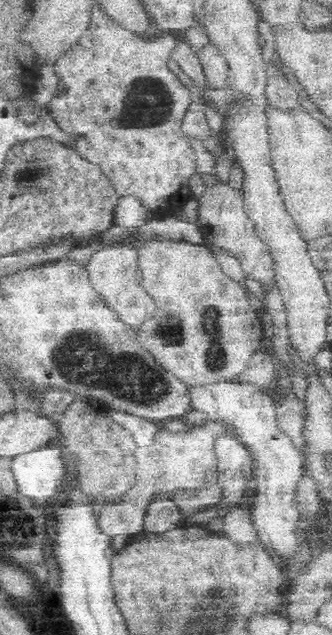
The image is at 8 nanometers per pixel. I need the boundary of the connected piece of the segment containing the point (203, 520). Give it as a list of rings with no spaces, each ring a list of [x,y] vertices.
[[[229,434],[219,435],[212,442],[212,450],[218,460],[218,478],[217,484],[220,486],[221,494],[219,502],[208,508],[199,509],[197,513],[193,513],[186,517],[185,524],[188,526],[209,528],[211,520],[215,518],[223,518],[225,514],[229,514],[231,510],[237,508],[237,504],[242,502],[246,495],[246,484],[253,477],[252,458],[248,450],[238,441],[236,437]]]

